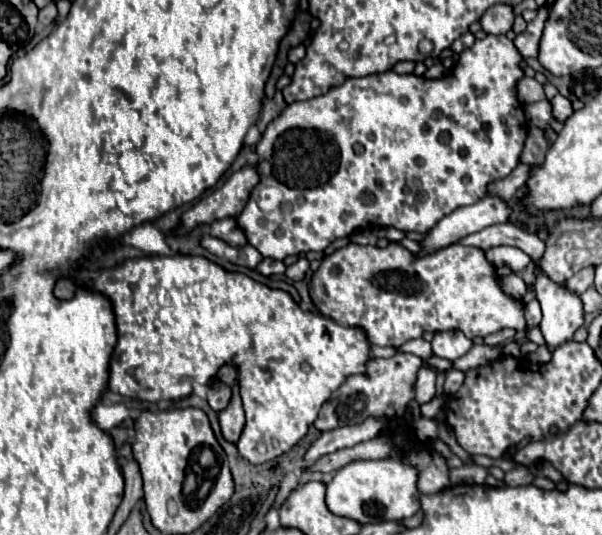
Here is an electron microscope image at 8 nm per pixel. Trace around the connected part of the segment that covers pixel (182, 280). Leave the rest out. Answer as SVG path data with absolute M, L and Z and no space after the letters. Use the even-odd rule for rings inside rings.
M174 255L174 257L142 257L142 259L130 259L126 263L122 263L116 269L104 269L100 271L100 275L94 281L88 281L88 287L92 287L94 291L104 293L114 307L114 315L116 315L116 327L118 327L118 343L114 347L112 359L110 359L110 379L108 379L108 389L114 393L120 393L124 397L130 399L142 399L142 401L162 401L162 399L182 399L188 397L194 391L194 383L198 385L208 385L210 379L216 375L216 371L222 365L232 365L238 369L238 391L240 391L240 399L242 399L242 407L246 411L246 427L236 443L238 453L248 459L254 465L266 463L278 455L282 455L284 451L292 449L308 431L308 427L316 421L318 411L322 407L322 403L350 377L356 373L366 371L366 363L370 361L372 353L370 353L370 341L366 339L366 331L358 331L358 327L346 327L330 317L320 315L318 311L304 311L300 309L300 305L292 299L290 293L282 291L282 289L270 289L268 285L262 285L254 279L250 279L244 273L232 273L226 271L224 267L208 261L206 257L194 257L194 255Z

